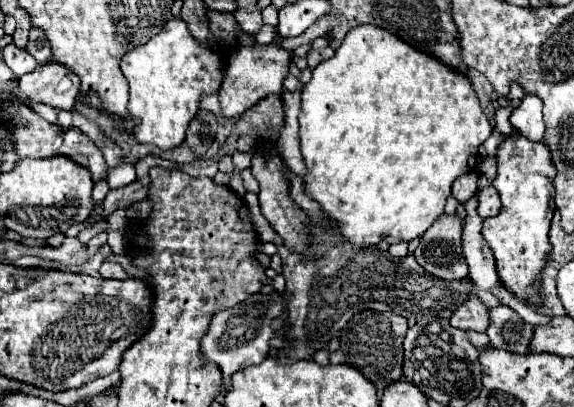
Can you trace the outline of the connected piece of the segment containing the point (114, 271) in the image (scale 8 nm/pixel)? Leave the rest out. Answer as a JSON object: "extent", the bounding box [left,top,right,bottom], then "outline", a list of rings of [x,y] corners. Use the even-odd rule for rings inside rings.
{"extent":[100,262,130,280],"outline":[[[104,262],[104,264],[100,266],[100,276],[102,276],[102,278],[116,278],[116,280],[126,280],[126,278],[130,278],[130,276],[122,270],[120,264],[112,264],[112,262]]]}

